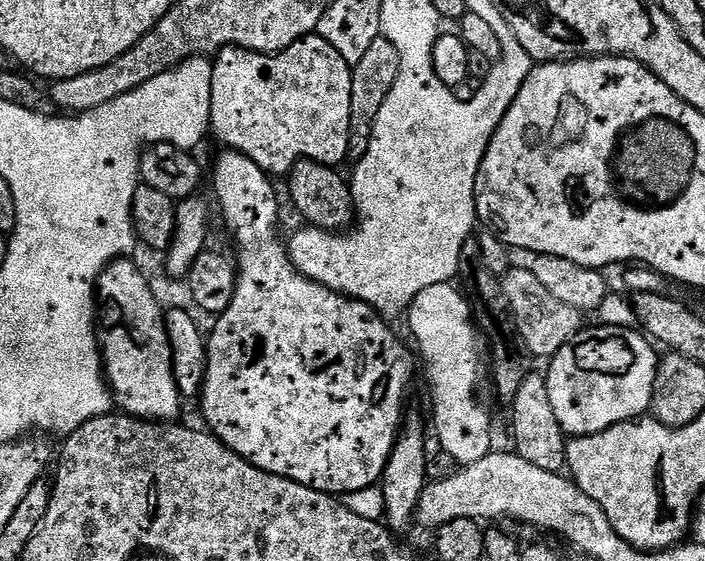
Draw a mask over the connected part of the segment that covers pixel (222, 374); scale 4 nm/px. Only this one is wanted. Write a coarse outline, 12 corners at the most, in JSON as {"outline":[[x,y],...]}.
{"outline":[[212,168],[236,293],[204,420],[319,492],[379,481],[413,349],[292,264],[273,177]]}

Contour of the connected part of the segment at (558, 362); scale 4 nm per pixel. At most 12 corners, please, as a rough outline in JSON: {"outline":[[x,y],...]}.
{"outline":[[632,328],[582,330],[546,371],[569,437],[651,409],[661,362]]}

